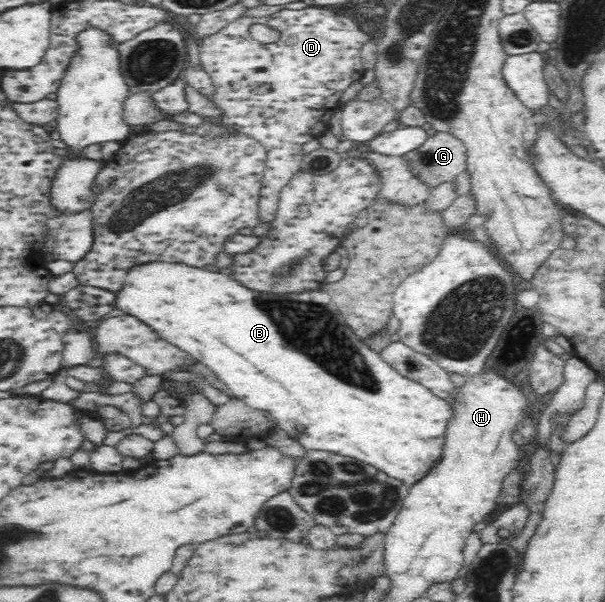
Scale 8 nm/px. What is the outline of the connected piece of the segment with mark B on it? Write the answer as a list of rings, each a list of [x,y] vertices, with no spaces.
[[[162,262],[138,266],[127,276],[120,294],[116,294],[116,308],[138,316],[142,322],[150,324],[164,340],[208,366],[236,399],[243,400],[251,409],[268,412],[274,424],[279,425],[283,431],[295,430],[295,434],[298,434],[300,430],[302,436],[312,436],[310,446],[306,446],[309,450],[338,452],[340,456],[364,460],[388,476],[394,476],[386,478],[386,474],[382,474],[384,478],[376,480],[376,476],[370,476],[366,470],[358,470],[358,466],[352,462],[328,466],[312,464],[310,472],[304,470],[302,476],[297,474],[298,480],[304,482],[300,490],[308,496],[328,488],[346,488],[356,492],[354,500],[362,504],[364,510],[362,514],[360,510],[356,512],[362,528],[356,534],[372,535],[375,534],[374,530],[386,532],[400,512],[398,502],[402,502],[402,494],[406,494],[406,486],[402,486],[398,478],[412,486],[412,482],[430,470],[434,458],[440,454],[442,430],[450,414],[444,400],[430,394],[425,386],[398,374],[381,359],[380,353],[364,346],[348,325],[342,320],[334,320],[334,316],[340,314],[332,297],[323,288],[301,293],[256,292],[246,288],[231,275]]]

